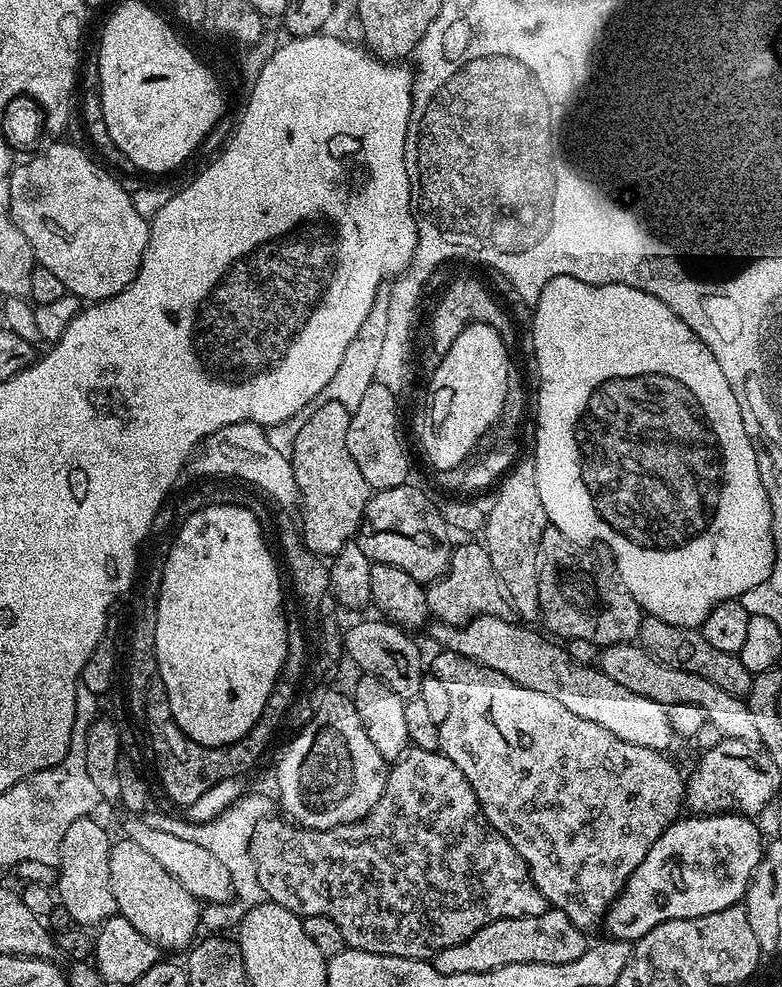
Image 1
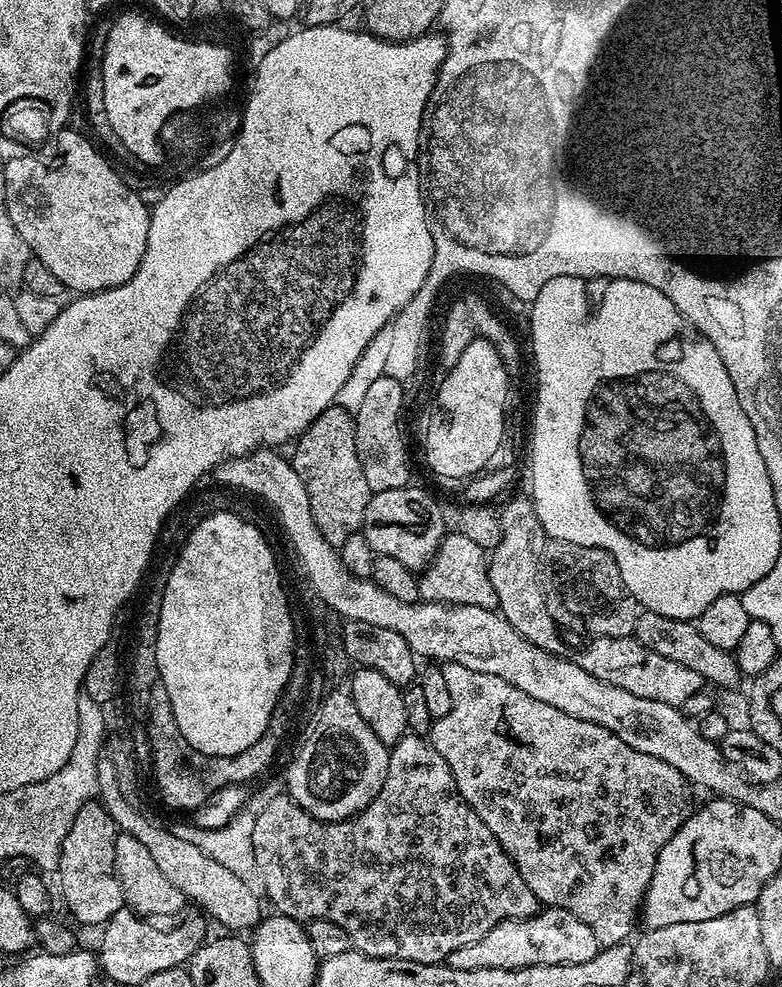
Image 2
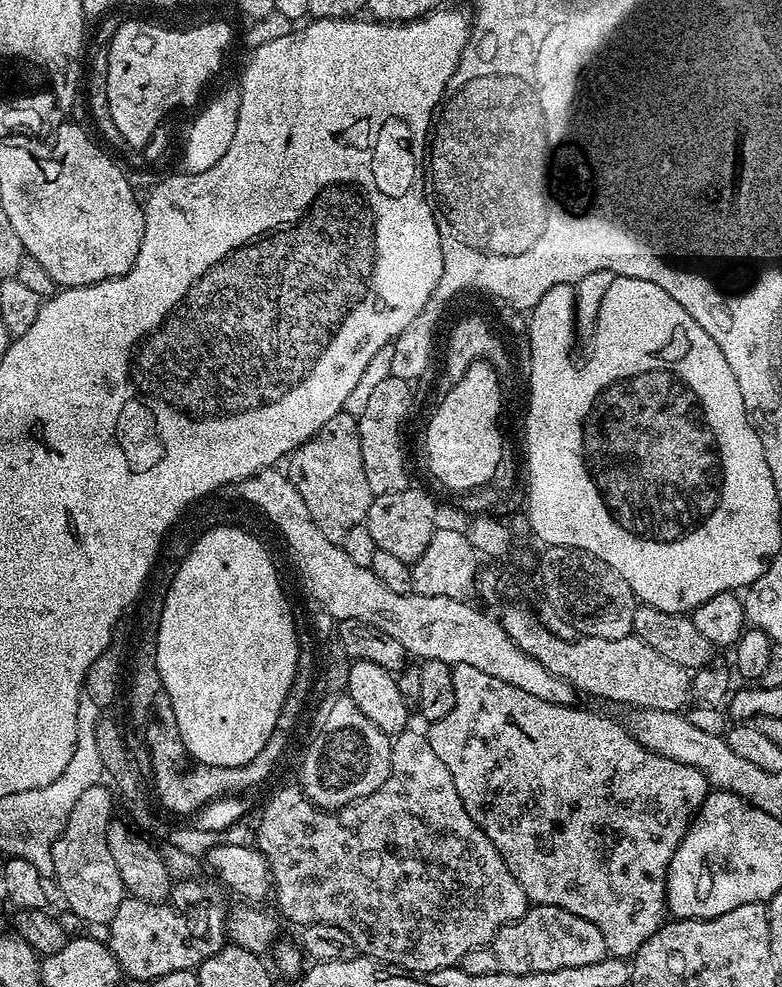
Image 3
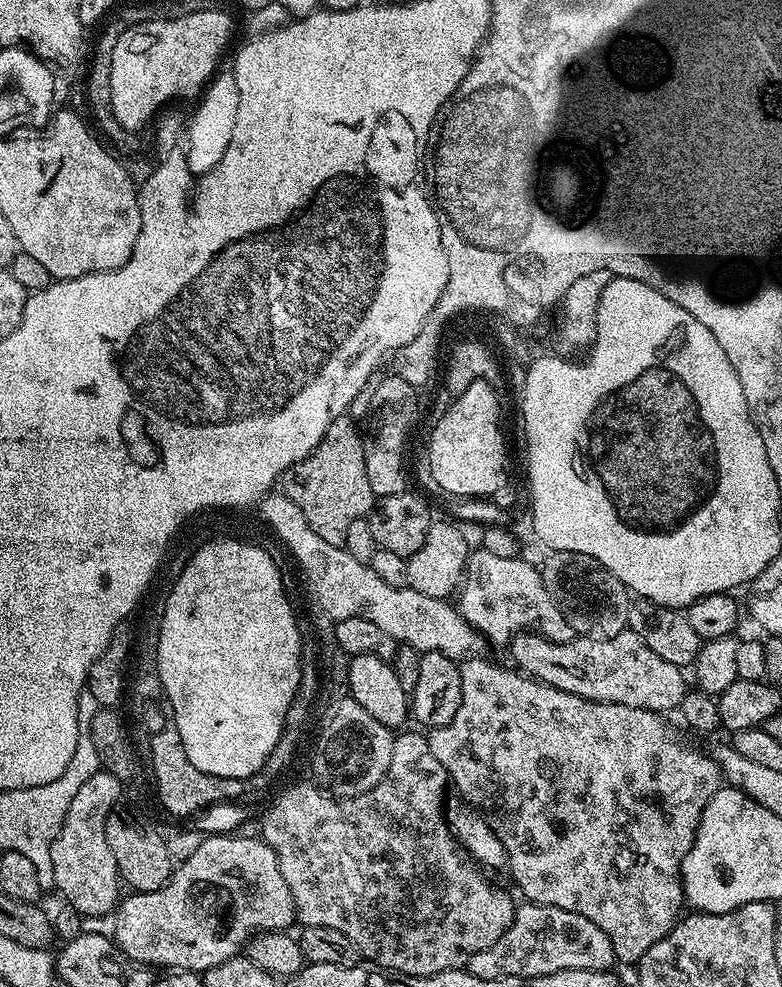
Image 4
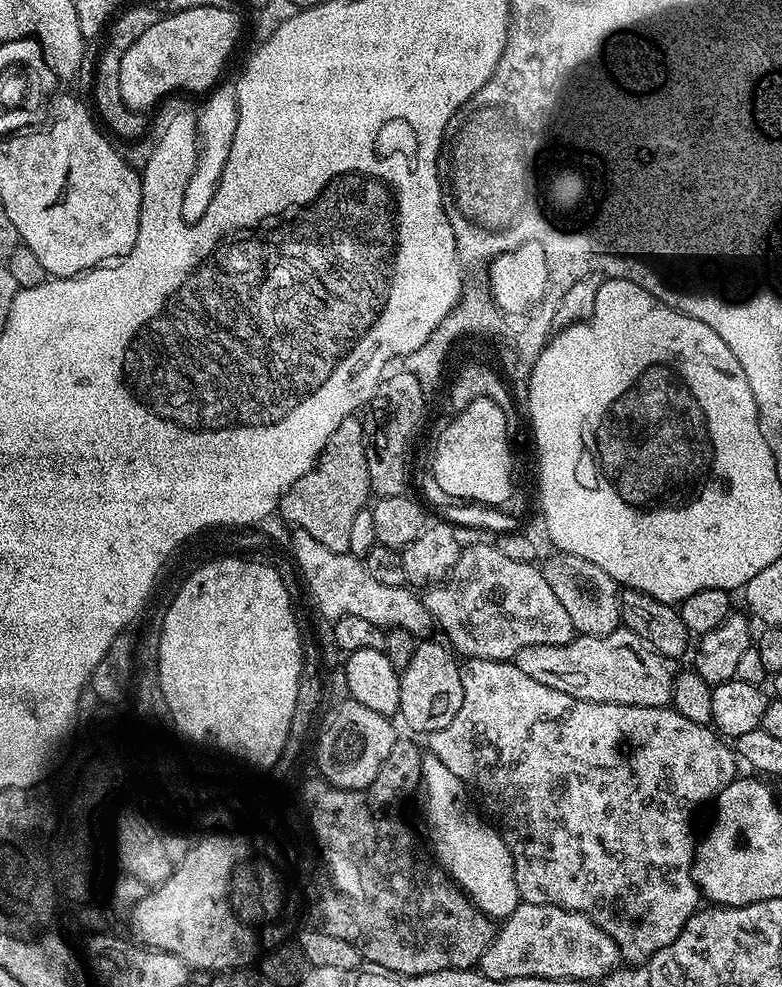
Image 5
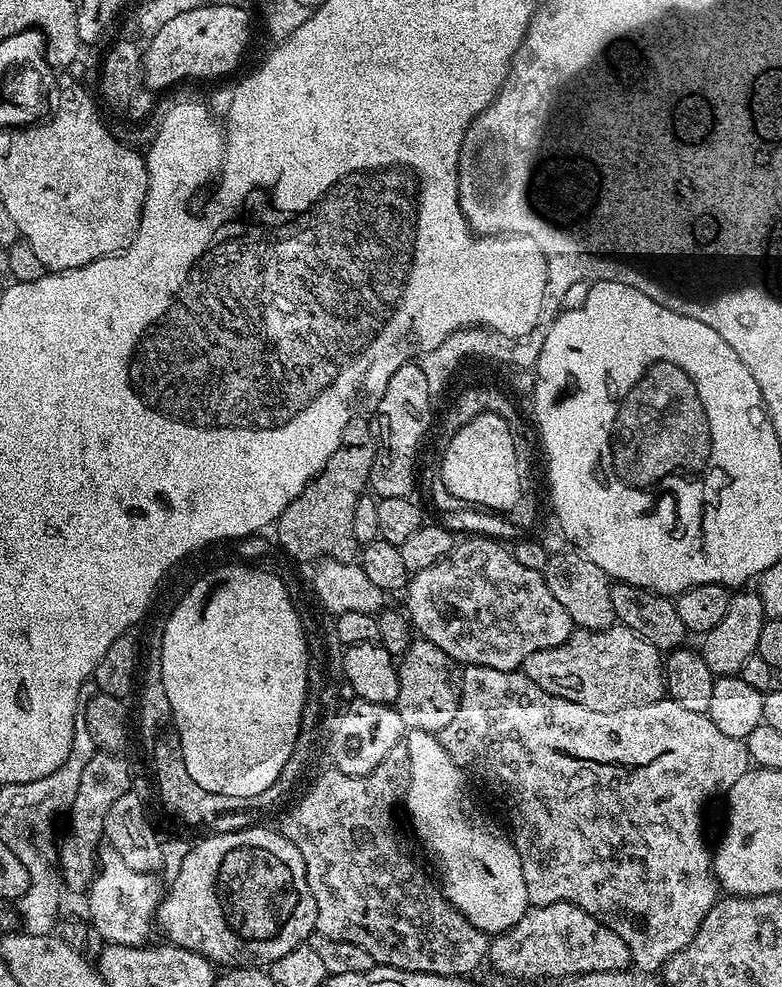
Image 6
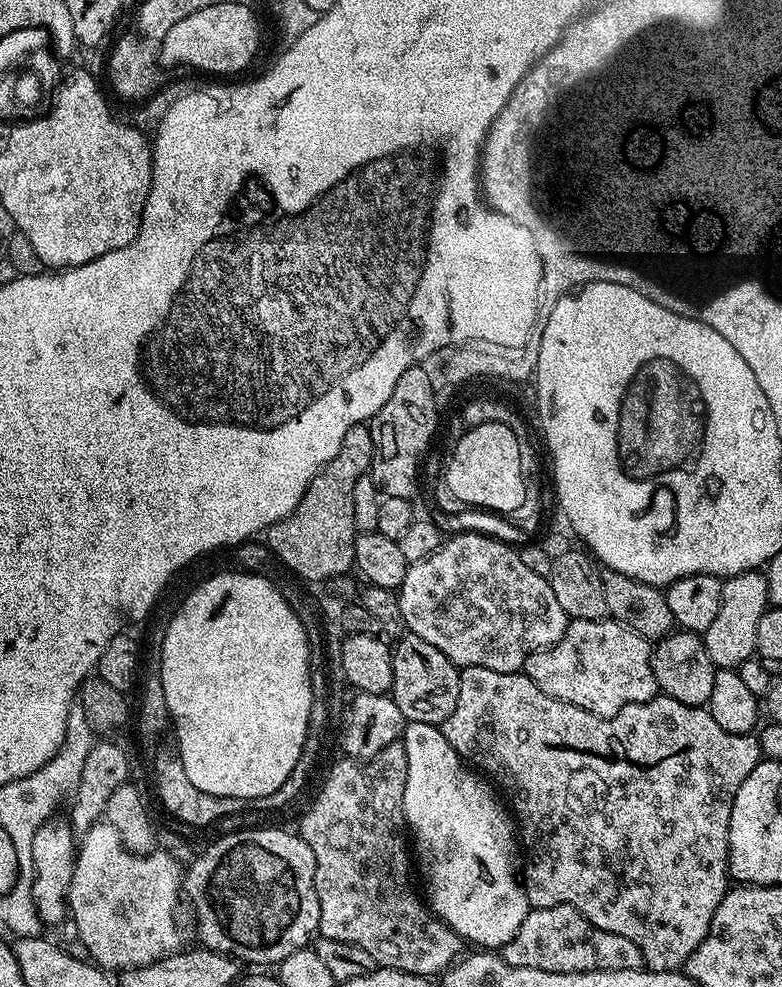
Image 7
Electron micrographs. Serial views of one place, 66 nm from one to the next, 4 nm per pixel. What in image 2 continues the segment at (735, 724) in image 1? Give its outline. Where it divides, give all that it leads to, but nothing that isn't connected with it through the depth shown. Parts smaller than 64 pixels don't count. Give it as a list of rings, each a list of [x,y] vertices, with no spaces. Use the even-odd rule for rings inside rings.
[[[597,636],[589,639],[579,649],[578,655],[578,663],[582,670],[586,670],[586,674],[602,682],[610,682],[610,686],[630,690],[630,694],[638,694],[638,698],[654,698],[658,702],[682,706],[686,698],[701,692],[706,684],[696,671],[689,670],[678,662],[670,662],[670,658],[654,654],[654,650],[646,650],[646,646],[642,646],[632,636]]]

